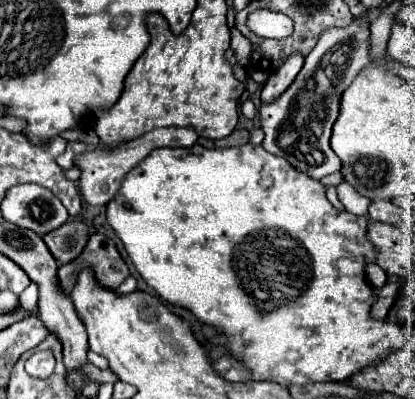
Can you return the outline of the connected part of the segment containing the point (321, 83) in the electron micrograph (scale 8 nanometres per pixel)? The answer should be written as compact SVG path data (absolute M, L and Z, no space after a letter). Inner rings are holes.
M358 18L348 28L326 30L320 36L316 48L306 56L306 62L300 74L296 76L296 80L292 82L292 86L272 104L260 106L260 124L266 134L262 142L264 150L286 158L294 168L310 174L310 178L314 180L322 178L320 182L324 186L338 186L342 182L342 174L338 172L340 158L330 148L330 134L332 134L332 124L338 118L338 106L340 106L342 92L350 86L354 76L370 62L368 36L370 36L368 26L362 24ZM284 130L296 132L298 138L288 136L286 140L280 140ZM306 132L310 134L310 142L308 140L302 142L302 134Z

